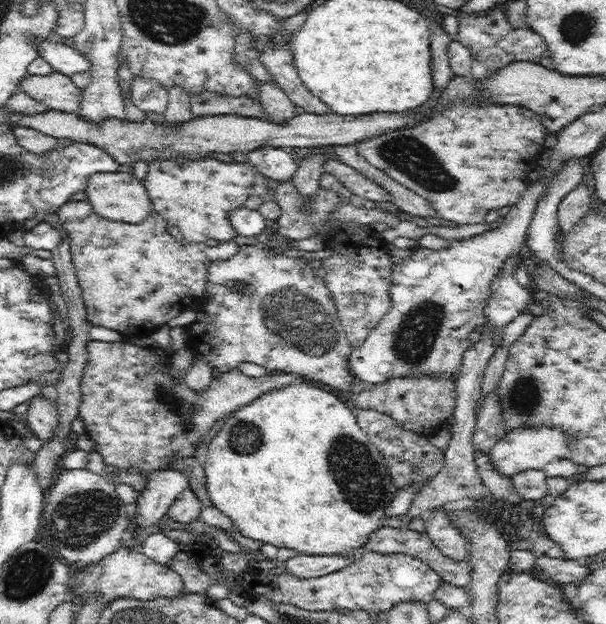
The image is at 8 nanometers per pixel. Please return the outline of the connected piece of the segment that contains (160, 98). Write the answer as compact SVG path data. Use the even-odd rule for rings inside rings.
M133 77L131 96L133 103L146 113L165 113L168 90L148 77Z

